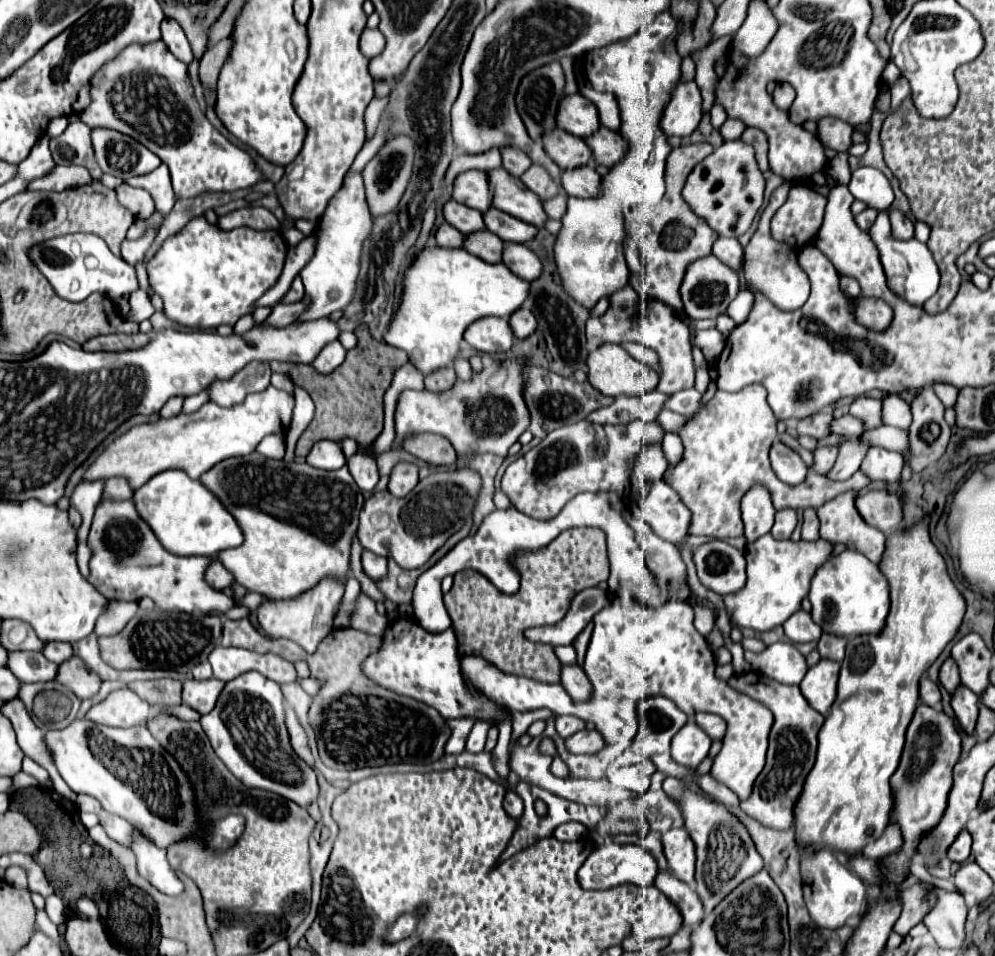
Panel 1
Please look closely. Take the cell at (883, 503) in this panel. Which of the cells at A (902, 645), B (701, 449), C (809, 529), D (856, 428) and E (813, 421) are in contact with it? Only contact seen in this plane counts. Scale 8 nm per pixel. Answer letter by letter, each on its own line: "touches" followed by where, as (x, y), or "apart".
A: touches (894, 530)
B: touches (866, 488)
C: apart
D: apart
E: apart

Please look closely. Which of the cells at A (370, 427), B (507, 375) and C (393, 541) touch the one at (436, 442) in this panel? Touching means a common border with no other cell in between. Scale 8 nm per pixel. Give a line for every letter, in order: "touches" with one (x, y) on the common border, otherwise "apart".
A: apart
B: touches (435, 434)
C: touches (443, 468)

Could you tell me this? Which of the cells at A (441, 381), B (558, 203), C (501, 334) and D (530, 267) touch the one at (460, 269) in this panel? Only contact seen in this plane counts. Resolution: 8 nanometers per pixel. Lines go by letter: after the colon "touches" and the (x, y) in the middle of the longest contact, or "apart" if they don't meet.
A: touches (438, 369)
B: apart
C: touches (479, 319)
D: touches (515, 273)

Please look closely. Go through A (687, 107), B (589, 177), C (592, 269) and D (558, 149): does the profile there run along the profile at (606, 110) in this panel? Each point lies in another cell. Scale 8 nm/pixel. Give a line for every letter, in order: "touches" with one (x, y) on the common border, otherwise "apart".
A: apart
B: apart
C: touches (613, 96)
D: apart

